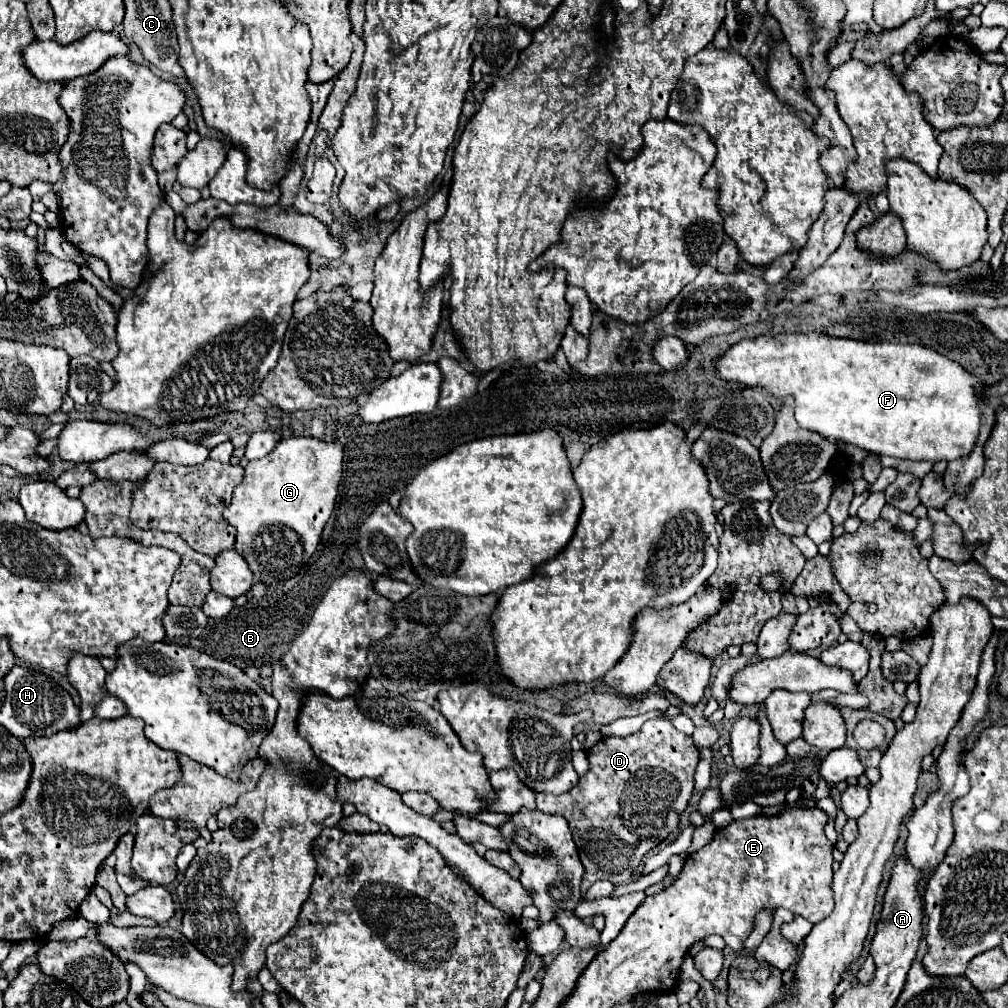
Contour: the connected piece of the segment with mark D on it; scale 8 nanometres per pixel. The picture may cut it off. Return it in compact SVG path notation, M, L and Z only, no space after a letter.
M656 717L642 725L642 729L628 737L602 737L588 749L588 771L580 775L576 787L564 795L536 793L536 805L542 813L562 815L574 835L574 843L580 853L580 861L586 867L582 881L582 893L598 879L608 879L614 885L628 883L632 873L640 865L642 857L656 847L670 831L678 827L680 815L686 809L694 791L694 769L700 761L700 753L692 743L692 737L680 733L670 719Z

